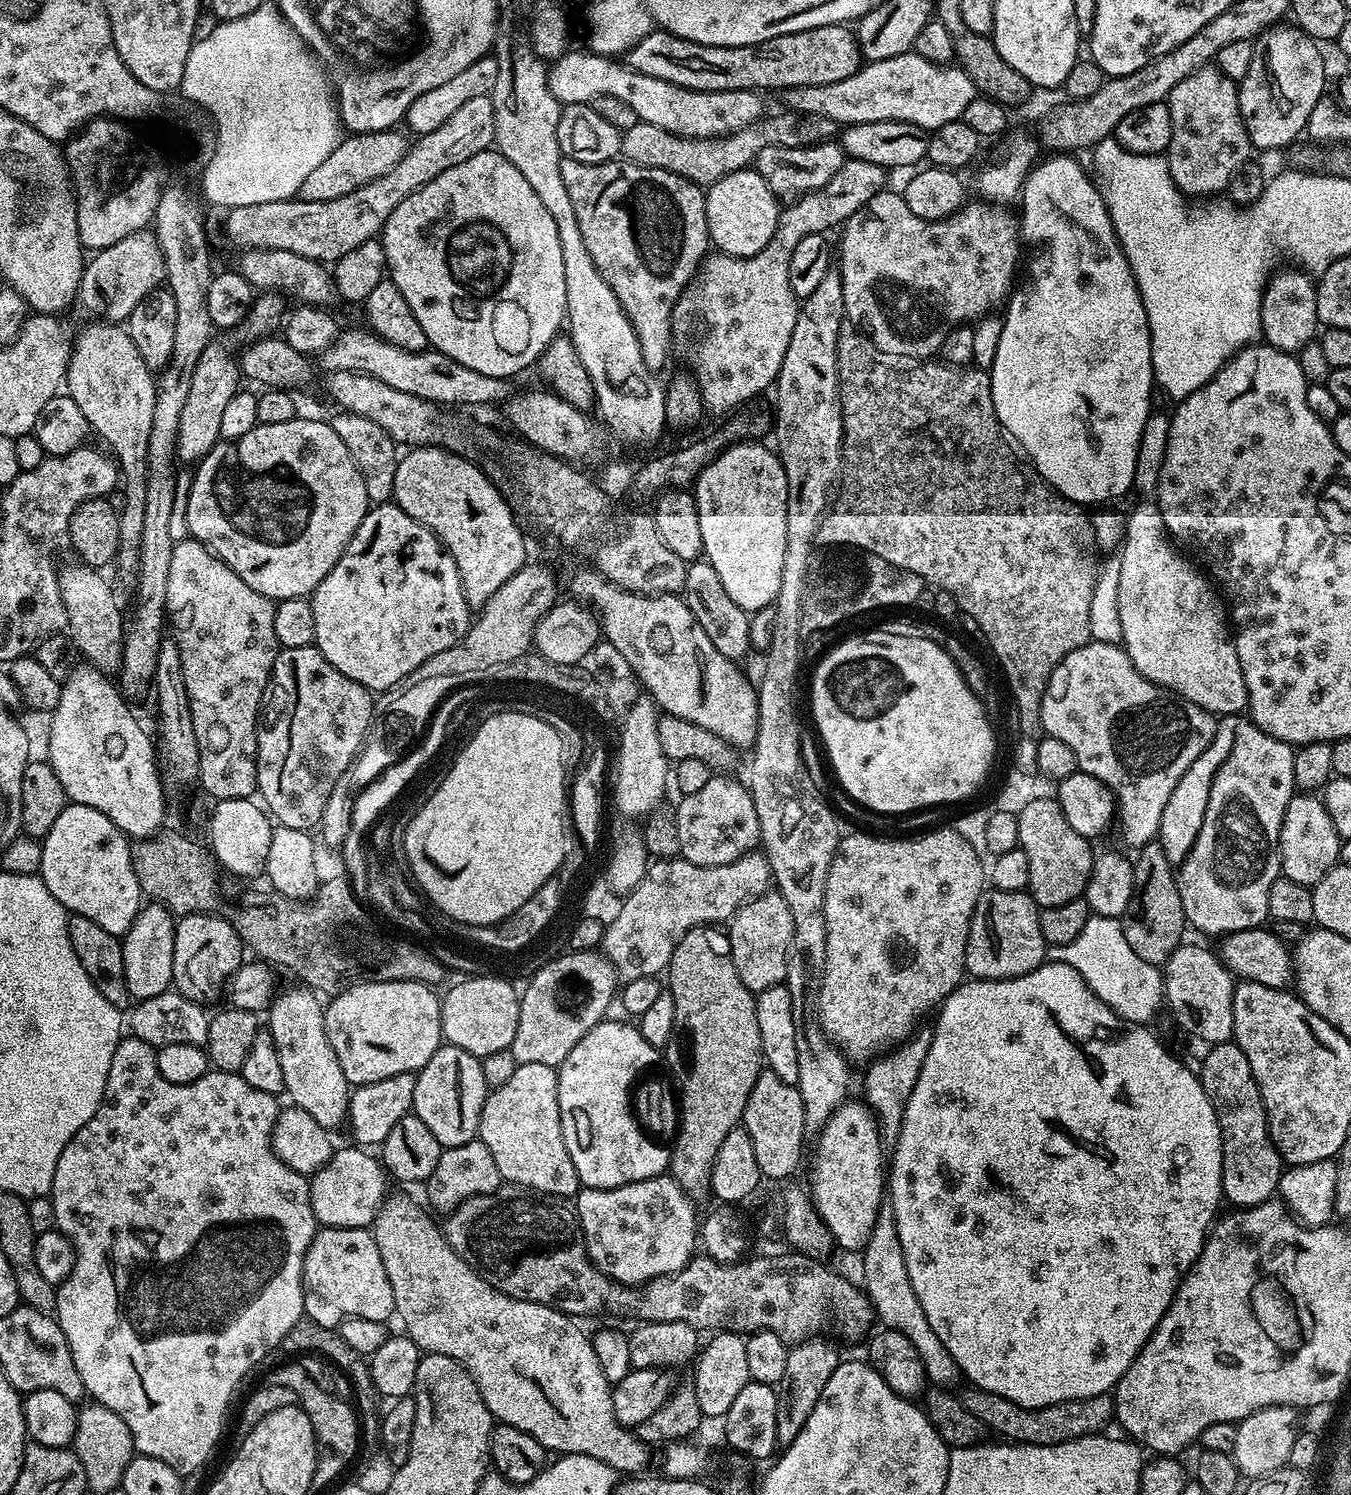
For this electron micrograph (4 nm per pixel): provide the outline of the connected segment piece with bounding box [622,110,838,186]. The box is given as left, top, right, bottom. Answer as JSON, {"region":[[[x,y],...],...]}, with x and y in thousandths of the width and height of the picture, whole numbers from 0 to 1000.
{"region":[[[580,74],[575,78],[569,77],[563,80],[556,86],[540,88],[535,92],[523,94],[496,90],[496,87],[490,87],[490,84],[472,82],[466,87],[460,89],[460,104],[463,108],[474,110],[476,112],[493,114],[509,120],[513,120],[514,123],[523,124],[531,122],[541,115],[546,114],[547,112],[554,112],[559,108],[560,104],[567,98],[575,96],[580,99],[600,99],[620,90],[620,84],[616,80],[608,79],[605,76]]]}

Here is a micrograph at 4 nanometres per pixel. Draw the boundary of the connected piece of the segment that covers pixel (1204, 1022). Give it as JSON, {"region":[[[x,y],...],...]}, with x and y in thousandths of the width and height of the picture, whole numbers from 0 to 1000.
{"region":[[[874,631],[860,645],[862,669],[868,680],[882,693],[892,696],[892,699],[907,698],[912,696],[913,654],[899,636],[885,631]]]}

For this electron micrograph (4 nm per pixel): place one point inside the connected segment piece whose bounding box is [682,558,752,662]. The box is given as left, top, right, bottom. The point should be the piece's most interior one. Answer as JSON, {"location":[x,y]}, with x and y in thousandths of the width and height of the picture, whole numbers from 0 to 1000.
{"location":[537,418]}

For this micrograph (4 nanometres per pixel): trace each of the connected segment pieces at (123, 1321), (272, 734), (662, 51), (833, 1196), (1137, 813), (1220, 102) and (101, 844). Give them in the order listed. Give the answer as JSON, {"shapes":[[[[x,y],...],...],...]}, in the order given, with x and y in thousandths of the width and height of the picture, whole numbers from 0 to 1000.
{"shapes":[[[[97,692],[93,692],[89,696],[89,699],[84,702],[84,708],[81,710],[81,718],[78,721],[78,729],[77,730],[77,736],[73,740],[70,748],[52,761],[52,764],[46,769],[43,775],[43,780],[40,783],[40,791],[37,801],[40,808],[41,821],[49,827],[53,835],[56,837],[56,843],[53,847],[53,851],[41,862],[41,873],[40,874],[40,882],[44,886],[46,892],[49,892],[49,898],[52,900],[52,906],[55,908],[55,914],[58,914],[58,922],[61,922],[61,927],[63,932],[70,938],[78,940],[93,951],[93,954],[98,960],[98,965],[100,971],[105,974],[117,975],[120,978],[127,980],[130,985],[147,985],[148,981],[157,974],[157,971],[160,969],[160,965],[163,963],[163,960],[166,958],[166,946],[169,944],[169,938],[172,936],[172,933],[175,931],[175,928],[181,923],[181,920],[186,916],[189,912],[192,912],[204,902],[207,902],[210,898],[212,892],[215,892],[216,888],[225,880],[225,842],[231,829],[234,827],[235,819],[231,807],[229,807],[229,789],[229,787],[221,785],[201,768],[201,757],[204,753],[204,748],[207,746],[208,739],[204,738],[205,734],[201,730],[195,730],[185,724],[182,724],[178,717],[164,717],[162,716],[154,716],[151,720],[147,721],[143,725],[130,726],[129,724],[124,724],[123,721],[118,718],[117,710],[115,710],[115,703],[108,697],[105,697],[101,693]]],[[[232,432],[205,435],[198,454],[198,461],[195,463],[195,470],[192,472],[189,491],[191,532],[205,552],[218,555],[231,555],[236,552],[238,542],[241,542],[241,536],[250,520],[253,520],[253,518],[261,512],[261,507],[269,498],[276,470],[276,464],[265,456],[256,454],[253,448],[244,445],[242,440]]],[[[627,15],[612,16],[611,17],[605,17],[600,19],[596,21],[588,21],[588,23],[579,23],[576,25],[570,25],[563,29],[556,29],[555,31],[523,31],[517,28],[511,28],[504,24],[500,24],[498,21],[492,21],[491,20],[484,20],[478,25],[475,25],[475,28],[472,28],[469,31],[465,33],[463,35],[463,42],[469,47],[472,47],[475,49],[481,49],[483,52],[490,52],[497,56],[501,56],[506,59],[511,60],[517,60],[517,62],[558,62],[560,60],[566,60],[566,59],[577,59],[577,60],[583,60],[584,59],[593,59],[594,58],[600,58],[600,56],[611,56],[611,55],[623,55],[623,52],[629,52],[629,49],[632,49],[638,44],[638,35],[637,33],[637,28],[633,21],[631,21]]],[[[628,735],[627,737],[621,738],[616,743],[616,746],[610,754],[607,755],[604,763],[604,781],[607,784],[620,784],[622,787],[618,789],[616,787],[607,787],[601,793],[600,799],[603,801],[603,805],[608,811],[609,817],[616,824],[616,829],[620,833],[625,835],[639,835],[642,831],[642,827],[645,824],[645,821],[651,812],[653,803],[656,800],[656,772],[654,775],[655,763],[653,762],[651,753],[648,751],[648,748],[640,738],[636,735]]],[[[806,429],[798,435],[789,437],[779,449],[771,468],[771,486],[776,492],[783,494],[795,502],[799,516],[813,520],[824,530],[835,532],[828,538],[829,562],[835,567],[843,569],[856,561],[860,542],[869,526],[881,515],[885,508],[894,501],[894,497],[900,490],[901,482],[898,477],[885,471],[874,470],[861,460],[852,458],[836,443],[835,437],[829,431]]],[[[892,44],[881,52],[875,52],[875,55],[872,55],[869,60],[866,60],[863,69],[866,74],[866,95],[863,106],[870,125],[879,132],[897,131],[899,128],[905,129],[915,116],[925,109],[923,107],[925,96],[918,76],[916,54],[905,51],[899,44]]],[[[50,537],[40,553],[31,560],[30,589],[47,607],[75,619],[82,626],[90,627],[105,607],[104,591],[98,579],[95,560],[78,544],[70,539]]]]}

